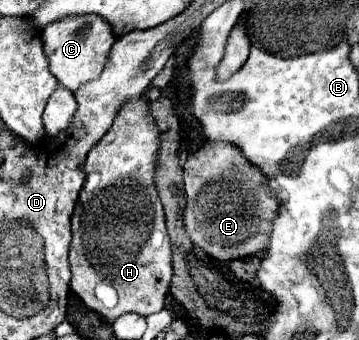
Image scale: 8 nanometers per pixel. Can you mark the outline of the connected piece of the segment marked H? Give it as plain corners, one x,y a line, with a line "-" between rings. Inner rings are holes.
140,100
120,110
112,128
86,158
88,180
72,216
70,288
106,320
134,312
150,316
164,308
172,278
170,238
154,186
158,126

